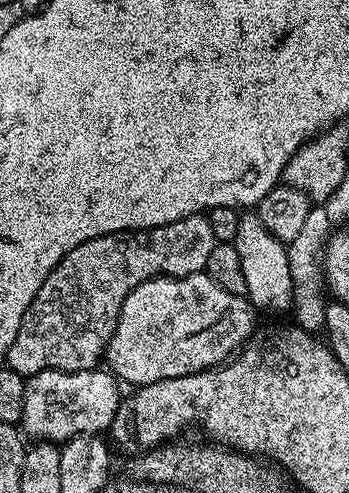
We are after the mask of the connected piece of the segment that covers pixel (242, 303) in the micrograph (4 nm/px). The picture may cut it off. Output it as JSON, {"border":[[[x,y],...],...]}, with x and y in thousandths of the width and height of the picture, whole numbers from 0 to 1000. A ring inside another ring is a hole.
{"border":[[[582,550],[550,558],[461,558],[421,566],[393,578],[370,602],[358,602],[324,684],[307,694],[301,736],[332,769],[387,785],[599,753],[607,744],[653,734],[719,686],[736,663],[731,639],[734,625],[711,604],[633,586],[633,578],[622,578],[622,570],[610,570],[610,562]]]}

